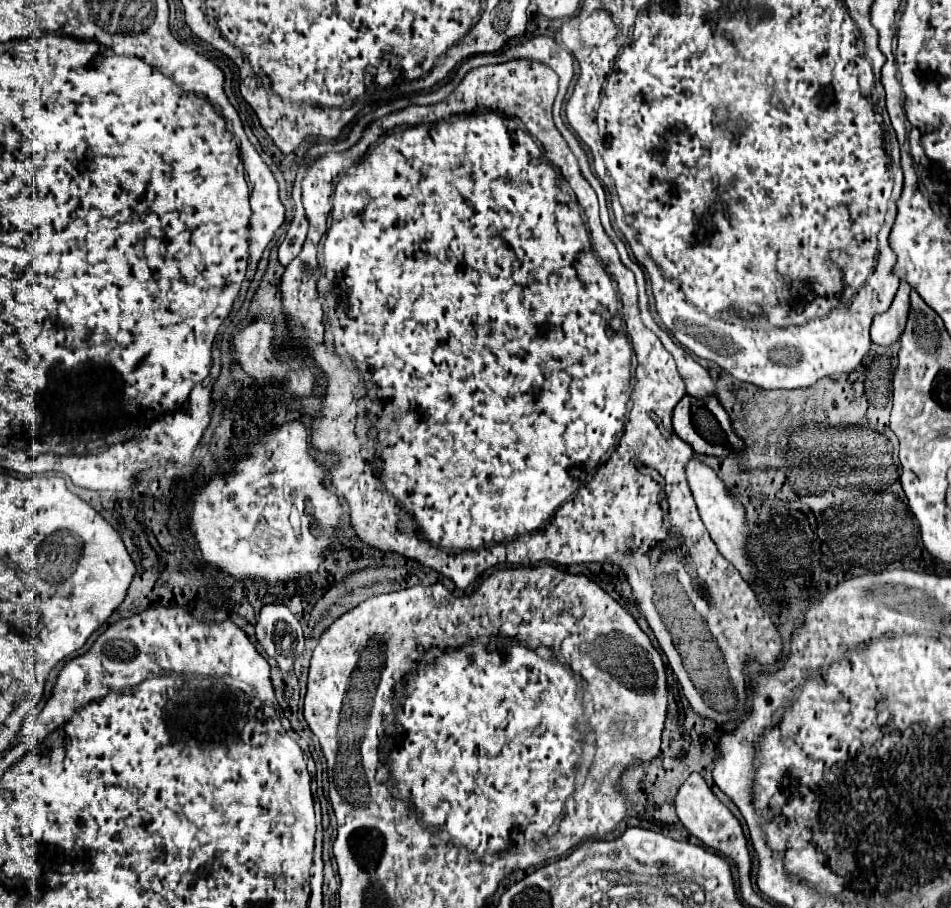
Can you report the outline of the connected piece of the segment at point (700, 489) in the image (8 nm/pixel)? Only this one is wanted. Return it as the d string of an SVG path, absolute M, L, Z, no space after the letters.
M691 459L687 465L687 481L689 481L691 493L695 497L695 503L699 507L699 515L701 515L707 531L711 533L711 539L719 547L721 555L725 559L729 559L747 581L751 581L753 579L753 563L749 563L747 555L745 555L745 535L747 535L745 509L741 507L741 503L737 503L733 497L729 497L729 491L725 489L723 481L715 475L715 471L711 471L707 465L699 463L697 459Z

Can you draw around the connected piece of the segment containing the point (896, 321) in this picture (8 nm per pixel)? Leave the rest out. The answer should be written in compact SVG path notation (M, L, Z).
M901 281L899 291L885 313L875 315L871 323L871 341L877 345L891 345L899 341L901 331L905 329L905 319L909 313L909 291L911 287Z

